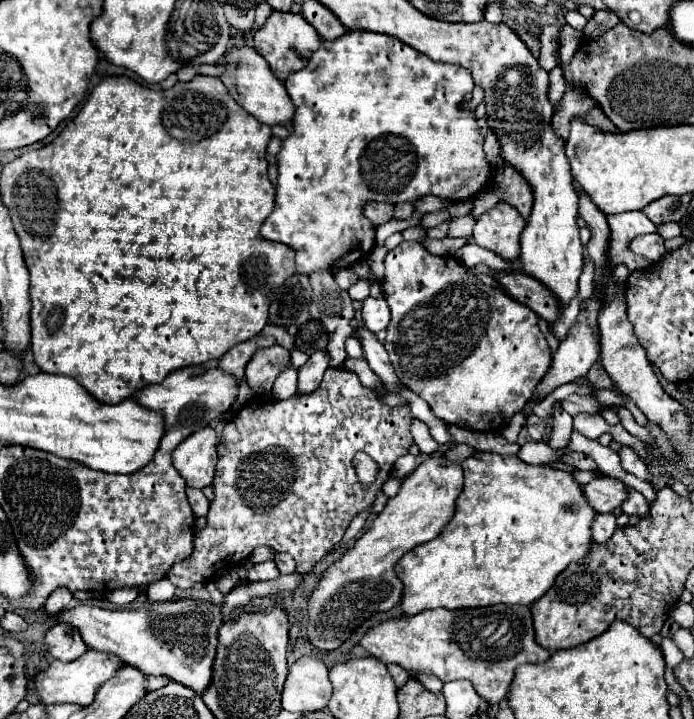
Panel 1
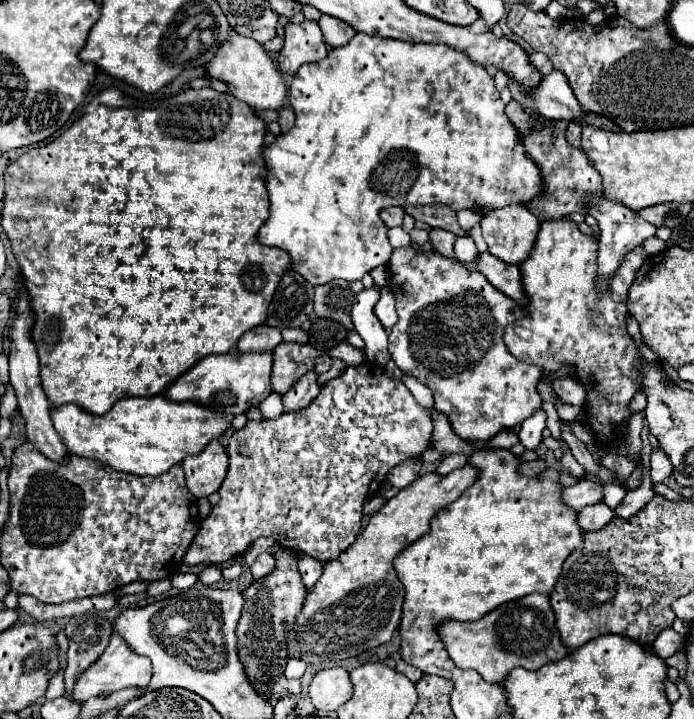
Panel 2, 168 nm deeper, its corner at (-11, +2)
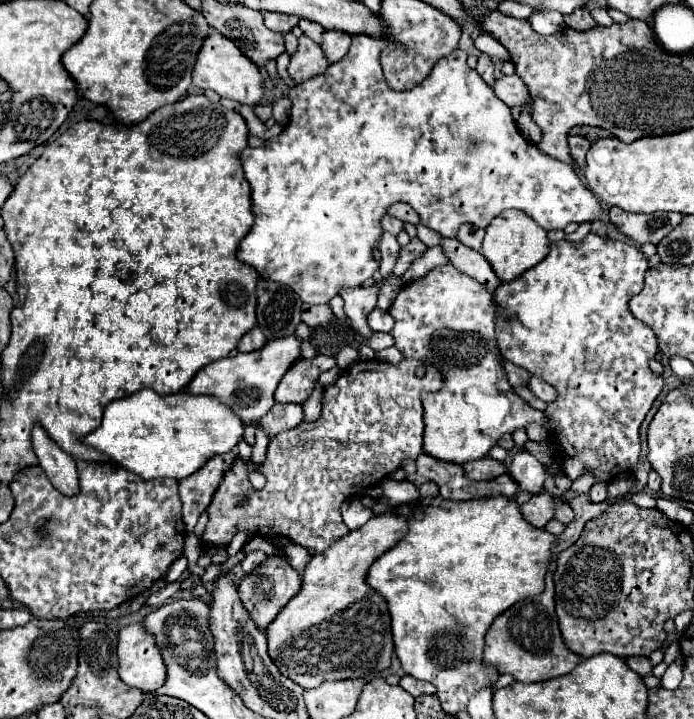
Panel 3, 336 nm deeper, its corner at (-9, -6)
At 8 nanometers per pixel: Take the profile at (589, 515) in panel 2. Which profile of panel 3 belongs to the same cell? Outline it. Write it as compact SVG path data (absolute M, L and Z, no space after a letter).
M559 503L557 507L555 507L555 519L559 519L561 523L571 523L573 521L573 517L575 517L575 513L573 513L573 509L567 505L567 503Z

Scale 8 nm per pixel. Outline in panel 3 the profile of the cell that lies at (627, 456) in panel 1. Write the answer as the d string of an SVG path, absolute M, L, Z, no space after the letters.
M595 483L593 487L591 487L591 491L589 491L589 501L593 501L593 503L603 503L605 501L605 497L607 497L607 483Z

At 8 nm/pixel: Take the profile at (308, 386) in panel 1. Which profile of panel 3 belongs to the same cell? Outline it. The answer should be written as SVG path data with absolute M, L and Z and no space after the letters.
M275 403L271 407L271 411L259 419L259 425L265 429L265 433L269 437L279 435L283 431L295 429L299 427L303 421L303 411L301 405L293 405L293 403Z

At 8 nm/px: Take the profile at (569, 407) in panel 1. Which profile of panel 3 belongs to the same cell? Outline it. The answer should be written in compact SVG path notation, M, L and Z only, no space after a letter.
M531 375L531 377L529 377L527 387L529 387L529 391L531 391L537 399L541 399L541 401L545 401L545 403L549 403L549 401L553 401L553 399L557 397L557 391L555 391L549 383L545 383L543 379L539 379L537 375Z

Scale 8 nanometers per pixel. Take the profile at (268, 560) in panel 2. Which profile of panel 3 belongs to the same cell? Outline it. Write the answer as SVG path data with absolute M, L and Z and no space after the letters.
M251 551L251 553L247 553L245 559L241 561L243 571L245 571L245 573L251 573L261 561L265 561L265 557L267 557L267 555L265 555L263 551Z

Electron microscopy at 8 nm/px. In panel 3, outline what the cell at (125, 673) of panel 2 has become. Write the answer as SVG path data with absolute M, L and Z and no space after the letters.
M141 623L127 625L119 631L119 675L129 687L155 693L167 679L167 669L153 635Z

